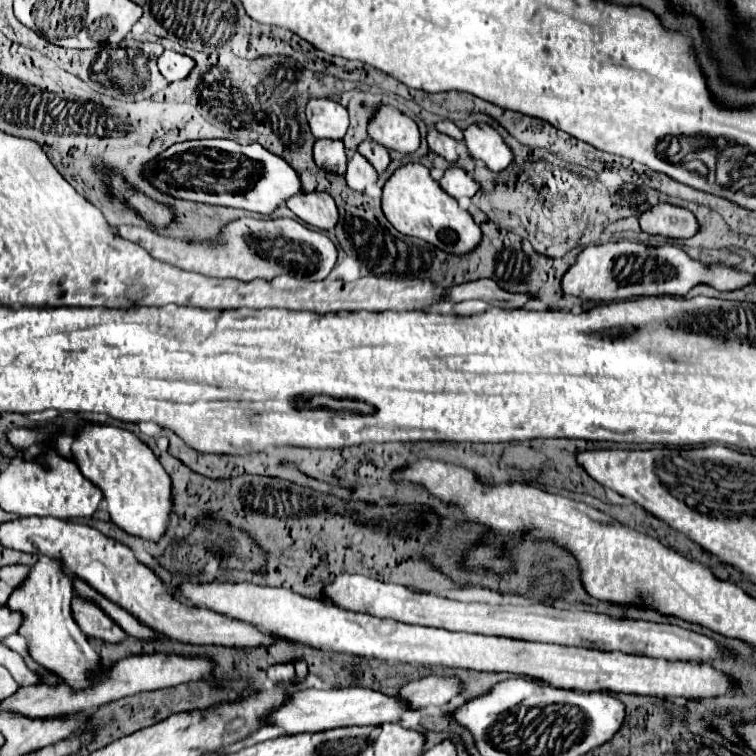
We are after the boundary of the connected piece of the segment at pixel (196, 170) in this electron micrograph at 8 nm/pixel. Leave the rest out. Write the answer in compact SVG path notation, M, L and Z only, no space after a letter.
M192 139L174 145L174 155L160 155L144 169L144 179L174 199L236 207L270 215L280 203L300 191L296 171L260 143L240 145L230 139Z

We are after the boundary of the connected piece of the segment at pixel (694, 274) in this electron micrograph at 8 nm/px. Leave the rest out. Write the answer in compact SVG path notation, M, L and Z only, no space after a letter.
M618 241L604 245L590 245L578 257L576 263L562 277L562 291L588 301L622 301L632 297L650 295L678 295L684 297L694 285L708 283L720 291L740 289L752 283L754 277L742 271L734 271L724 265L702 265L686 255L678 245L642 245L634 241Z

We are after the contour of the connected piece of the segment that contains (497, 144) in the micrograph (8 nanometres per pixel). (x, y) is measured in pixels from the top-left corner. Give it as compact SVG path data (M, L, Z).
M472 125L464 131L464 141L474 159L482 159L486 167L494 173L504 171L512 161L514 153L504 143L498 131L488 125Z

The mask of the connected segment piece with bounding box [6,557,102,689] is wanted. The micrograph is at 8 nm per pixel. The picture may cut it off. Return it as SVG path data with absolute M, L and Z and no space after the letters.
M40 557L32 567L30 575L22 581L22 587L14 591L8 599L8 607L16 609L24 615L24 623L20 627L22 635L30 637L30 655L34 661L52 669L60 681L66 681L74 689L82 689L88 685L86 677L90 671L100 671L100 657L90 647L88 637L78 629L70 613L70 599L74 591L72 571L60 561L50 557Z

